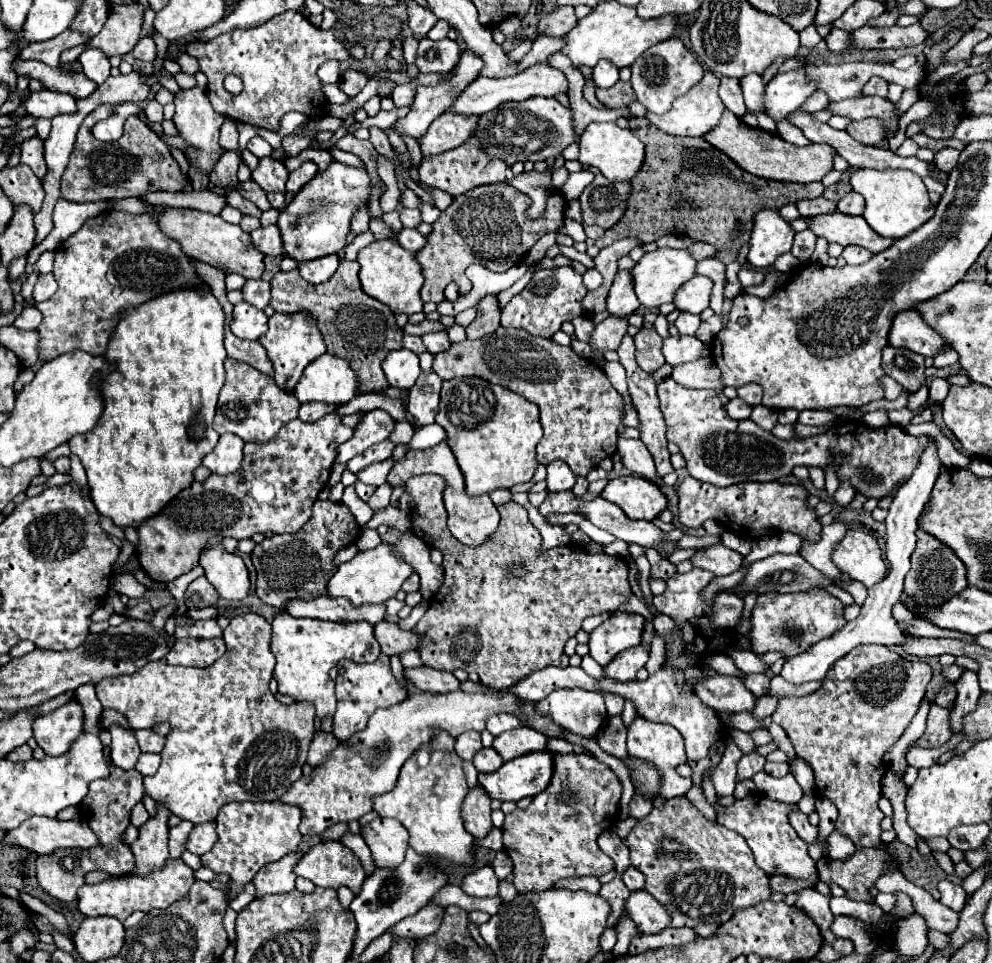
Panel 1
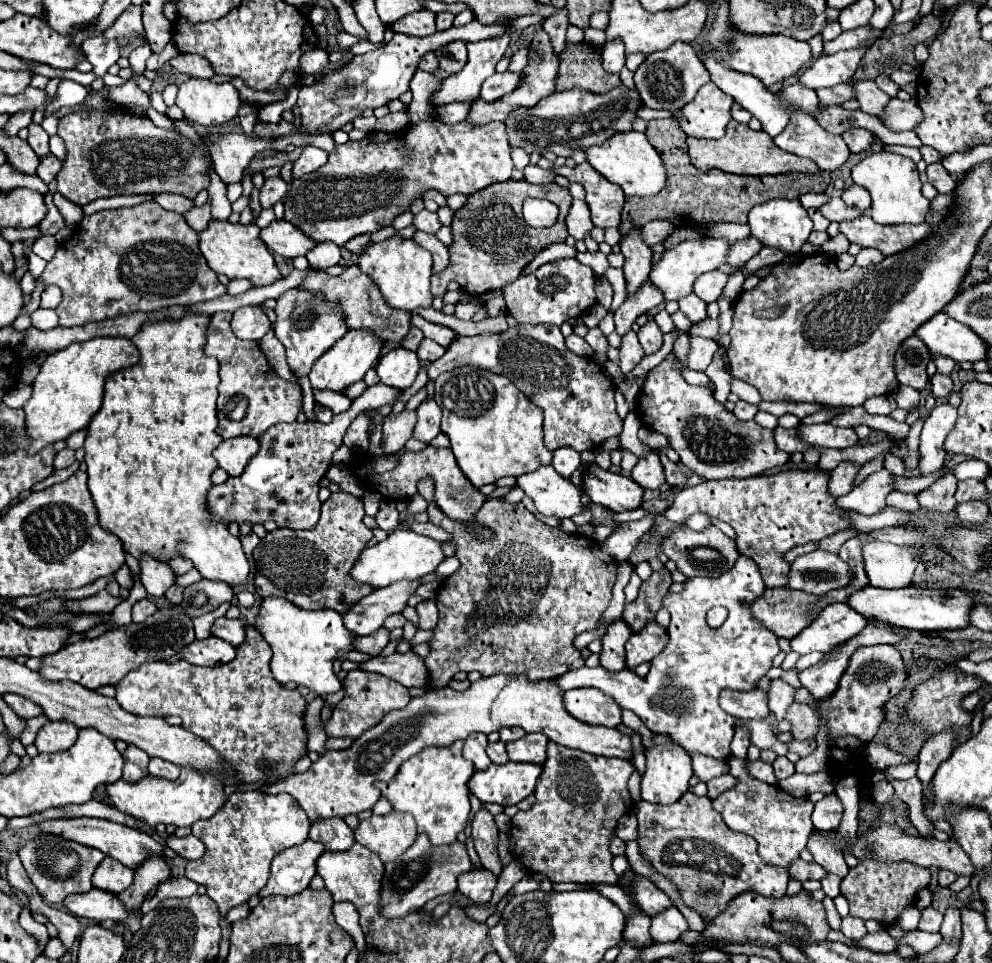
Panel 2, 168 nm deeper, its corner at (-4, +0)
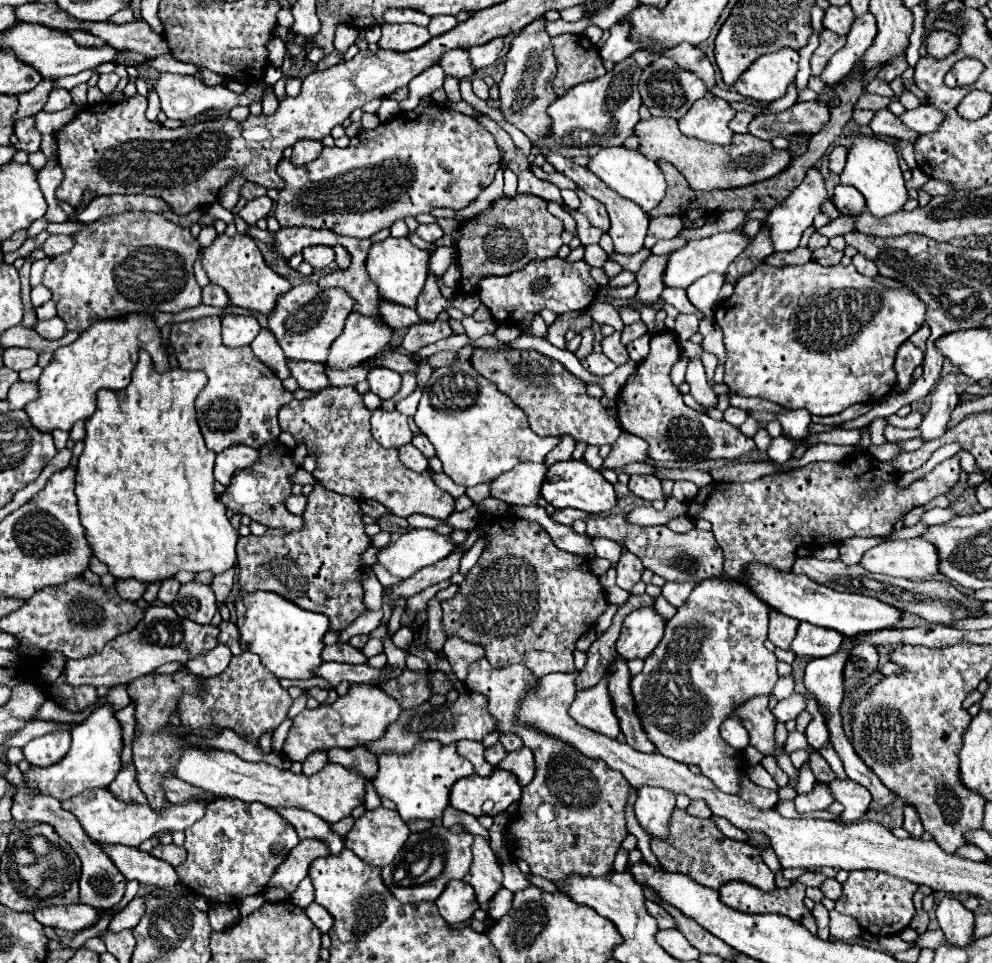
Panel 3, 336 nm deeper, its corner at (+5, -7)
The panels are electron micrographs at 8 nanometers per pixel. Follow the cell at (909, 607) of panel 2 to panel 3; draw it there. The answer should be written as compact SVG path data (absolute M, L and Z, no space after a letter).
M750 565L744 583L756 593L756 597L760 597L772 609L776 609L788 617L794 617L798 621L808 621L812 625L840 631L846 637L896 627L904 617L904 611L900 611L894 605L888 605L884 601L878 601L874 597L866 597L866 595L858 595L858 593L856 595L854 593L838 593L824 585L814 583L808 577L794 575L794 573L782 573L772 567L764 567L764 565Z

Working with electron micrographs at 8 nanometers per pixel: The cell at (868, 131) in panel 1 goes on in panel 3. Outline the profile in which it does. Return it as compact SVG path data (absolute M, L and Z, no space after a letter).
M836 145L830 153L830 169L834 173L840 173L844 169L844 163L846 163L846 155L848 155L848 147L844 145Z

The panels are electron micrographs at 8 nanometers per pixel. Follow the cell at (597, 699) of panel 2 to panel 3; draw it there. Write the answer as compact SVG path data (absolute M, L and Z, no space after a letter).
M605 675L596 687L578 691L576 699L568 707L568 715L582 727L588 727L596 733L614 739L620 733L620 725L614 715L606 685L608 685L608 675Z

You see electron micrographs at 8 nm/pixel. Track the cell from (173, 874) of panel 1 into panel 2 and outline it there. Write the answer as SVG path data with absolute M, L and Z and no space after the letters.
M93 888L85 894L67 896L63 900L63 906L75 916L91 918L97 922L119 922L125 918L125 906L117 900L117 896L113 896L111 892L101 892L99 888Z

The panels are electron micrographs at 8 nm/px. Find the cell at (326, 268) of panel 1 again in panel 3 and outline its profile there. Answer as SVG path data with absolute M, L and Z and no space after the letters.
M316 245L316 247L306 247L302 251L302 257L306 263L310 263L314 269L324 269L334 261L334 251L332 247L326 245Z

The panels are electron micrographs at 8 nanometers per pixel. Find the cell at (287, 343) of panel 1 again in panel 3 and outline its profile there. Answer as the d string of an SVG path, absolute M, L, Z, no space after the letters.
M302 283L276 299L274 311L268 315L268 327L288 359L324 363L332 341L340 335L344 321L352 311L352 301L354 299L350 299L344 289L320 289L316 283Z

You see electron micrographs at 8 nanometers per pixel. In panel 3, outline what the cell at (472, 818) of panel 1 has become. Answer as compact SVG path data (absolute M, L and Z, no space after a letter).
M480 835L474 837L472 855L474 861L470 867L470 885L476 891L476 899L480 907L486 909L488 899L502 887L502 871L488 841Z

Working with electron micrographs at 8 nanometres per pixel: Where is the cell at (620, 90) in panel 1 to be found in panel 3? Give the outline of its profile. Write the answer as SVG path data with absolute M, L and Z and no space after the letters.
M558 35L552 37L558 73L554 79L554 93L564 95L570 87L598 79L606 73L598 49L584 35Z

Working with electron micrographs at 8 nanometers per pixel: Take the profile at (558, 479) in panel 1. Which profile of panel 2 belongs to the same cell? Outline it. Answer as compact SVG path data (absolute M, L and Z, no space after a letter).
M563 446L563 448L557 448L553 452L553 462L551 466L565 478L569 478L581 464L581 456L579 452L573 452L573 448L569 446Z

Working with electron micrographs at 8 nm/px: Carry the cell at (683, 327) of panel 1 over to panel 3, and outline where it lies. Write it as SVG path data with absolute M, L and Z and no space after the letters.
M664 289L662 301L676 307L680 313L696 313L696 307L688 301L684 289Z

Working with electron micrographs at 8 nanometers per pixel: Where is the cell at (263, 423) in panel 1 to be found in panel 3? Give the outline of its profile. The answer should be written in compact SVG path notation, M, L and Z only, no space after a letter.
M200 317L194 321L174 323L170 327L170 345L182 369L202 369L208 375L208 385L196 399L196 413L206 447L214 453L224 451L234 443L260 447L278 439L278 411L294 399L282 387L282 381L252 353L250 347L232 349L222 343L220 317Z

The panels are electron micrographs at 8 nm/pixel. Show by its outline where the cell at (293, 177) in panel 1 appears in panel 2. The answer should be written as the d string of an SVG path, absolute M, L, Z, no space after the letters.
M305 146L301 156L293 164L293 176L301 178L303 174L315 172L317 168L321 168L321 164L325 164L325 160L327 160L327 152L325 150L315 148L315 146Z

